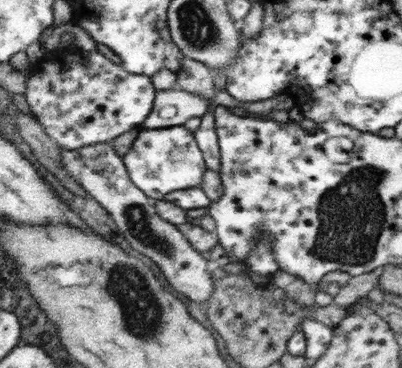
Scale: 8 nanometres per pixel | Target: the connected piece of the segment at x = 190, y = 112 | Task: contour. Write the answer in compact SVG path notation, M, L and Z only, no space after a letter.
M180 90L157 91L156 106L144 128L165 129L183 126L195 117L203 119L213 105L213 101L201 94L184 94Z

